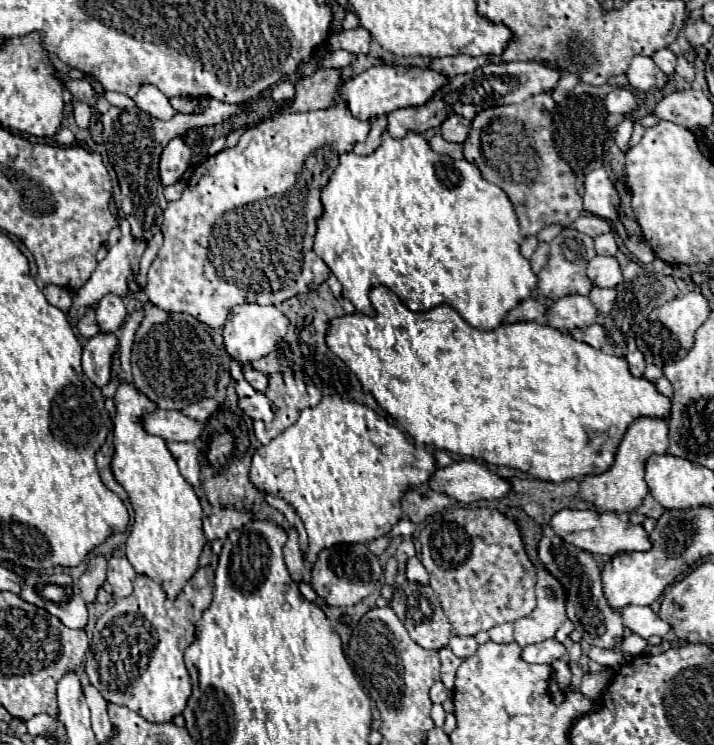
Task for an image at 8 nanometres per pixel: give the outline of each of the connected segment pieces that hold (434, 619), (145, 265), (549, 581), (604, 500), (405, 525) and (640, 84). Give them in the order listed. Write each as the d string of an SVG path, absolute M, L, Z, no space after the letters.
M406 580L400 588L394 590L390 606L396 612L396 616L400 616L402 624L408 628L408 634L412 636L412 640L416 640L416 644L420 644L422 648L440 650L452 638L452 626L444 616L444 610L440 608L440 600L436 592L430 588L430 584L416 584Z
M156 234L156 236L148 242L148 246L146 246L144 254L142 254L142 260L140 260L140 276L138 276L138 282L140 282L142 286L146 284L146 272L148 272L150 264L152 264L152 260L156 258L160 246L162 246L162 234Z
M538 568L536 598L538 598L536 608L526 618L514 622L514 640L520 646L554 638L556 630L566 620L564 588L544 568Z
M648 416L636 418L628 426L628 430L616 450L616 458L614 458L614 464L610 466L610 470L582 478L582 482L580 482L582 500L592 502L598 512L624 514L624 512L636 510L642 504L644 496L648 494L648 486L644 482L644 464L646 464L648 456L664 454L668 450L668 422L670 422L668 418L648 418Z
M402 519L400 520L389 532L391 537L396 536L411 536L415 531L416 525L410 520Z
M634 56L626 76L628 76L630 86L636 92L646 92L646 90L654 88L654 84L656 84L656 66L654 66L652 58Z

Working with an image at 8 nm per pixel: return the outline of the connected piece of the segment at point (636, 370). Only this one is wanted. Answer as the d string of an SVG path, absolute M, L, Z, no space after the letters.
M642 352L628 354L626 360L628 360L628 370L632 372L632 376L644 376L646 361Z

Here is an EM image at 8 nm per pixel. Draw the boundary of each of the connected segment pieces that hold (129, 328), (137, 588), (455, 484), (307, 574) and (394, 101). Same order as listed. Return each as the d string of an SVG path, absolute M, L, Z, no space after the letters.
M140 304L134 308L134 312L130 314L128 322L124 322L124 326L118 330L118 336L120 336L120 360L122 360L122 372L120 372L120 378L130 382L132 380L132 372L130 372L130 348L132 348L132 342L134 342L134 334L140 326L140 320L142 320L142 310L140 310Z
M204 566L198 568L196 574L186 582L184 590L176 596L176 600L170 600L160 584L150 580L148 576L136 576L134 578L134 592L126 598L120 598L114 602L112 608L108 608L102 618L96 622L94 628L94 638L90 642L90 650L94 654L94 666L96 672L88 672L88 660L86 660L86 674L92 686L100 690L100 694L114 704L126 706L134 712L138 712L142 718L148 722L170 722L174 716L182 714L192 686L190 686L190 676L184 666L184 650L186 646L194 640L196 624L202 616L202 612L210 606L212 602L212 586L214 586L214 566Z
M476 460L454 462L452 466L438 468L430 478L430 486L464 504L478 500L500 500L512 490L508 480L490 472Z
M288 528L288 542L284 544L284 560L286 560L286 566L288 566L292 580L296 584L300 584L300 582L310 584L312 582L312 572L304 560L304 554L298 544L298 534L294 528Z
M372 66L370 70L364 70L358 76L348 78L340 84L340 100L348 104L348 110L358 120L370 120L372 116L390 114L398 108L408 106L422 106L430 100L430 96L446 84L446 76L440 72L428 70L428 68L410 68L410 66Z

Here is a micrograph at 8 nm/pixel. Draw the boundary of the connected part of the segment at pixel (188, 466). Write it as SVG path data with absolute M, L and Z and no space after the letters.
M167 442L168 450L172 452L182 476L194 486L200 486L200 460L198 460L198 448L193 443Z

